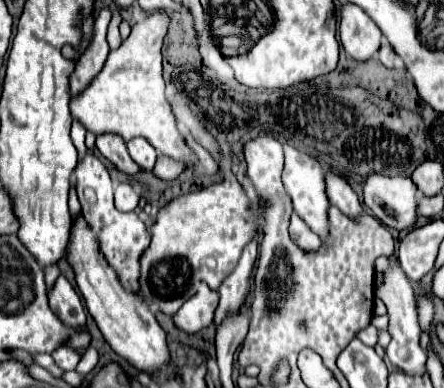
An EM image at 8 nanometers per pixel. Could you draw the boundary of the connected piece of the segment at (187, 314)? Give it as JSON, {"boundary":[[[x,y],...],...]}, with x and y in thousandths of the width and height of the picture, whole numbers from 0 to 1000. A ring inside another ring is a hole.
{"boundary":[[[453,729],[448,750],[426,776],[417,776],[412,791],[390,812],[394,843],[417,853],[421,863],[439,863],[453,848],[471,843],[480,832],[480,802],[489,791],[489,776],[493,776],[489,750]]]}

